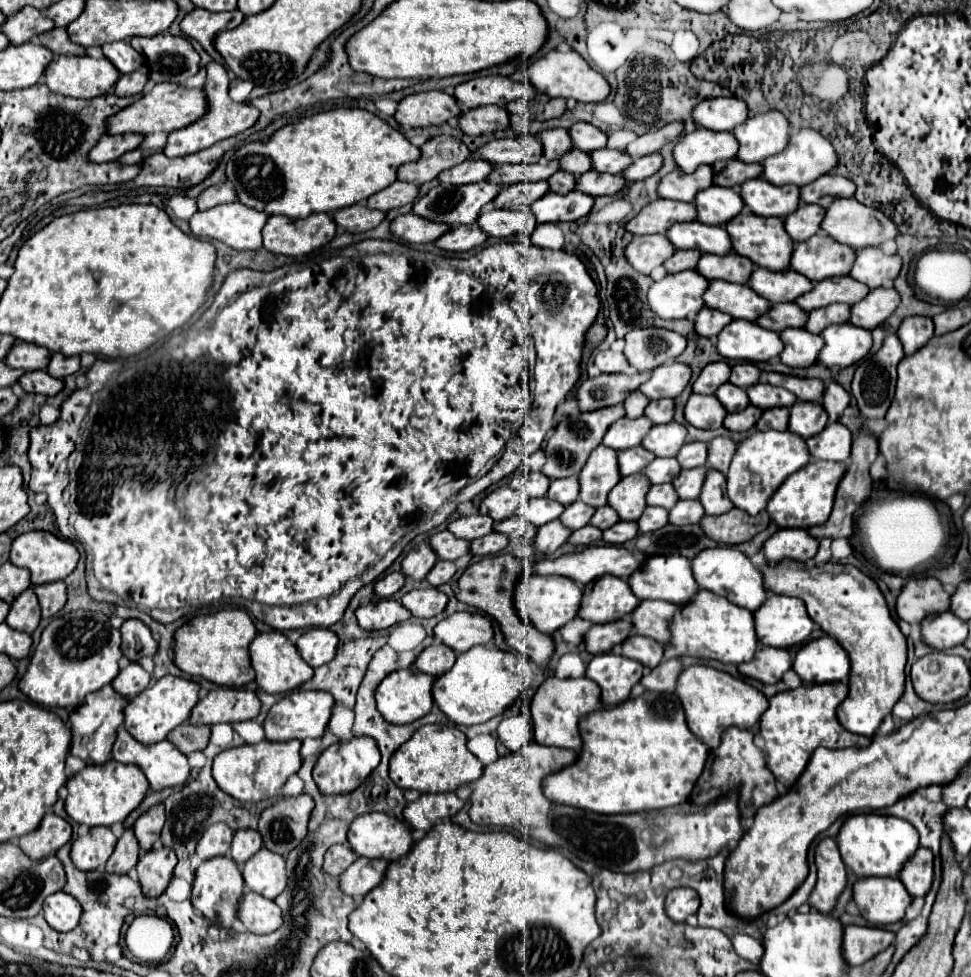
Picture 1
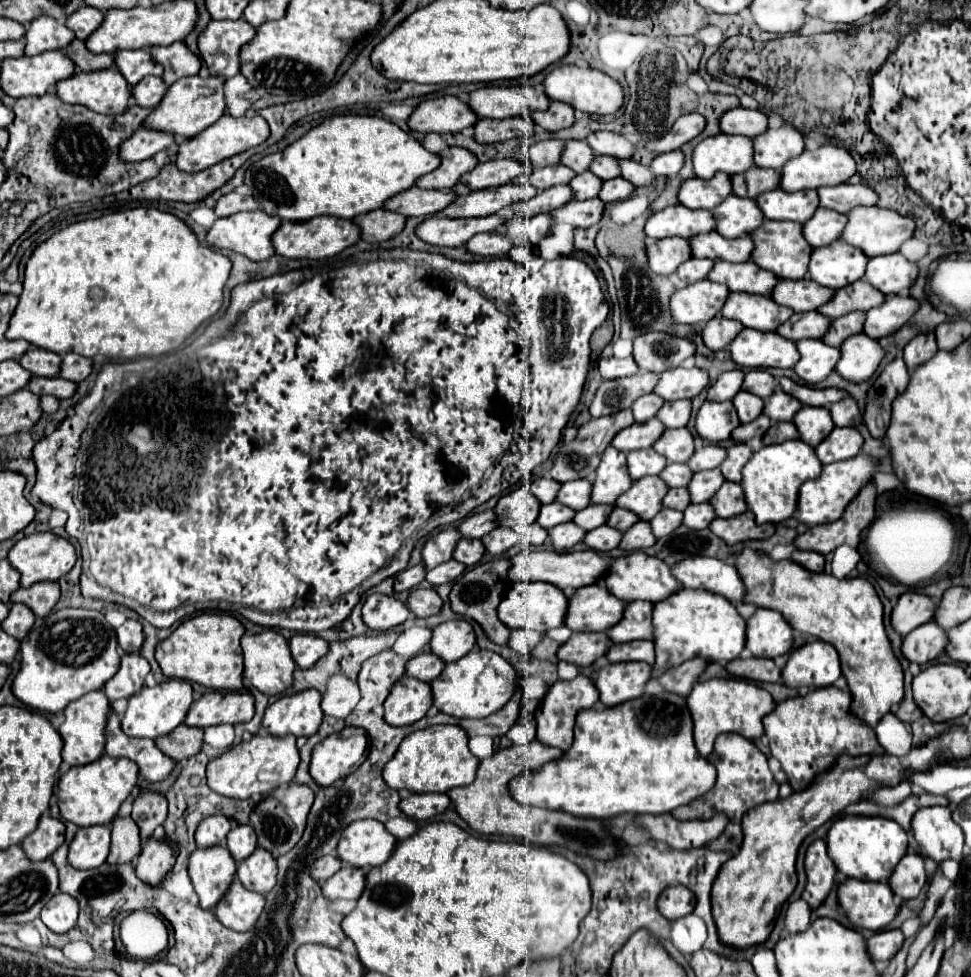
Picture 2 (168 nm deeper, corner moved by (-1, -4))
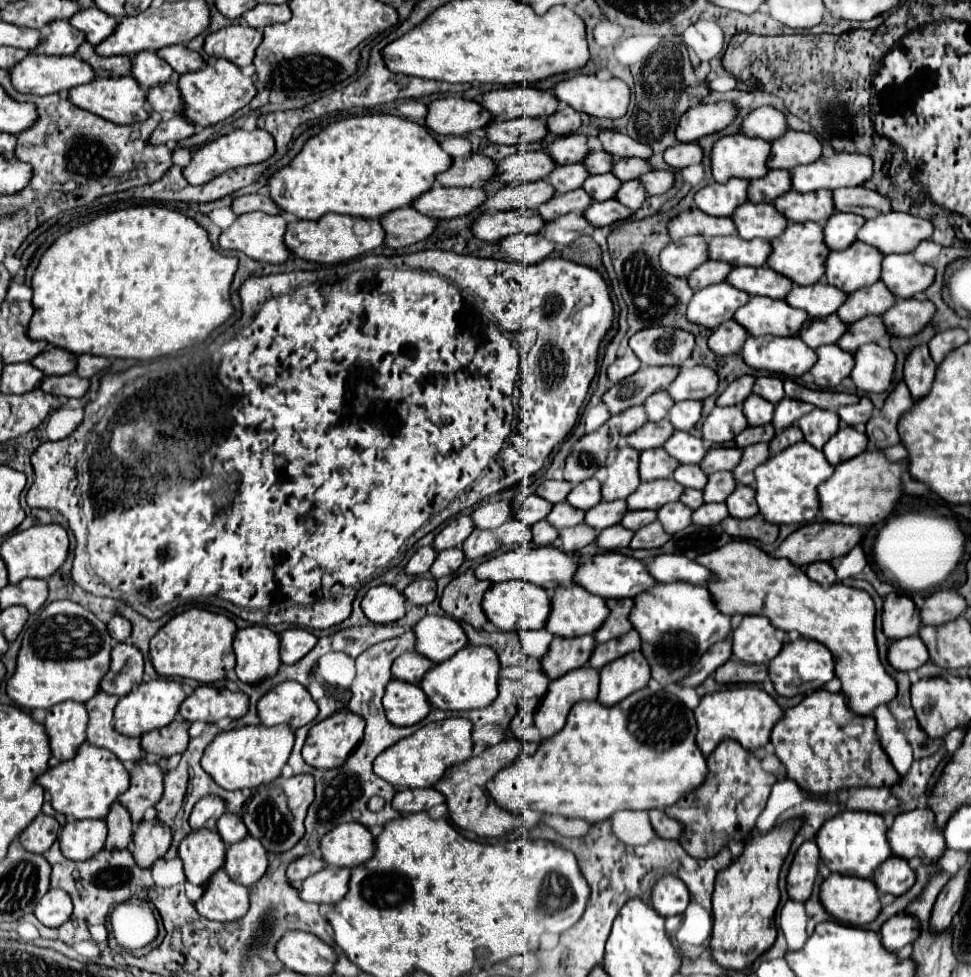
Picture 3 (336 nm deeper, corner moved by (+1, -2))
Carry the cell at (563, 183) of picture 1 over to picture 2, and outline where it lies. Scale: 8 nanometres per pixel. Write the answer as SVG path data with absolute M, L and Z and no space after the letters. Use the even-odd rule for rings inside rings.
M583 172L583 174L577 174L571 182L569 182L569 188L573 190L573 196L577 200L589 200L589 198L595 198L597 196L597 190L601 190L601 182L595 174L589 174L589 172Z

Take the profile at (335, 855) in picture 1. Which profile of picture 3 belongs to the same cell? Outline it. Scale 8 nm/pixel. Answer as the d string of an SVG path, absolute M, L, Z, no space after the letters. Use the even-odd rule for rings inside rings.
M305 854L301 858L295 858L289 866L287 866L287 880L291 882L291 886L301 888L303 880L309 878L313 872L319 872L323 866L323 860L313 856L313 854Z

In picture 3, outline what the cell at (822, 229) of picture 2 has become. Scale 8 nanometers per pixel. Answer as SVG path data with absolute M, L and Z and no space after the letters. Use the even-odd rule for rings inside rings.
M835 212L831 220L825 224L825 240L831 250L847 250L855 240L859 228L865 224L863 216L847 214L847 212Z

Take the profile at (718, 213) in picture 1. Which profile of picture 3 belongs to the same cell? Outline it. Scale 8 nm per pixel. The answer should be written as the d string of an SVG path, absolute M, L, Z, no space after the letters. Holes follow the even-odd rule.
M747 202L737 208L737 212L733 214L733 222L739 230L739 236L745 240L775 240L787 228L787 218L777 212L773 204Z

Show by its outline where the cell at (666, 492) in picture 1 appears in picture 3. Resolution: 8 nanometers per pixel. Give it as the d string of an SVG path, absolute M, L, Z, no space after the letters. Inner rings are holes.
M685 490L681 496L681 502L687 504L691 510L697 510L703 504L703 490Z

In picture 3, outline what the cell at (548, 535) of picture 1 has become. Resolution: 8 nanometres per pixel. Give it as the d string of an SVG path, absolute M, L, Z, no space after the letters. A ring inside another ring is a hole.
M579 524L573 528L563 528L559 530L559 538L563 542L563 550L567 554L575 554L579 552L583 546L593 544L597 540L597 530L589 528L587 524Z

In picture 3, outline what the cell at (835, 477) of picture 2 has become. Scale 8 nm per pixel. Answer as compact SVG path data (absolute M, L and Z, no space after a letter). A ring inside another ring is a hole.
M881 450L861 452L859 456L835 466L835 474L819 486L821 516L829 522L841 524L877 524L883 522L891 512L895 502L903 496L901 476L907 470L909 460L891 462L887 458L887 486L885 486L885 454Z

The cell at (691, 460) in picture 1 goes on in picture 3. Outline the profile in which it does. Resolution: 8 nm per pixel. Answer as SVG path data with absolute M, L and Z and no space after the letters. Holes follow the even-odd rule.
M711 448L703 462L699 464L705 474L713 474L719 470L733 470L735 464L741 460L739 448Z

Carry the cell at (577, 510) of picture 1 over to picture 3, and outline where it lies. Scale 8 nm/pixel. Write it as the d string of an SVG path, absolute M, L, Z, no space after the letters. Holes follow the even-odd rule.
M613 500L613 502L599 502L585 514L585 524L595 530L605 530L607 526L615 526L621 522L621 518L627 512L625 500Z

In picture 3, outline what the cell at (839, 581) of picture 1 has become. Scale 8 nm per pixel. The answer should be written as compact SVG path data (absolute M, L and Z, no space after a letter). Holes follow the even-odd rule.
M733 540L695 560L715 574L707 590L719 612L727 616L765 616L783 632L797 630L801 636L825 644L835 658L835 676L841 680L841 692L847 696L849 710L867 716L879 704L895 698L897 684L885 672L877 654L875 604L867 592L843 584L823 588L789 560L771 558L745 540Z

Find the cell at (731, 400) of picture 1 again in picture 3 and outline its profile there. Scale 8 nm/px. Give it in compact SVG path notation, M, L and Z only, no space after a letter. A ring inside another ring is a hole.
M751 394L743 404L743 414L747 416L749 426L769 424L773 420L773 410L775 410L775 406L757 394Z

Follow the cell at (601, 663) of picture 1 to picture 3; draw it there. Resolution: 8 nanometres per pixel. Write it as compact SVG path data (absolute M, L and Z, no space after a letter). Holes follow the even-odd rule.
M639 650L613 660L611 664L601 668L601 688L599 688L599 702L605 706L613 706L619 700L627 698L629 694L647 686L651 674L649 664Z

